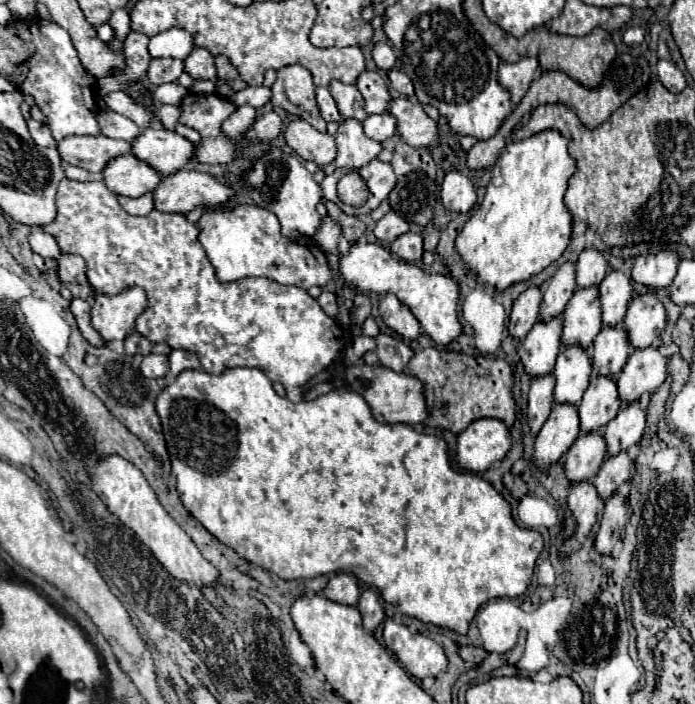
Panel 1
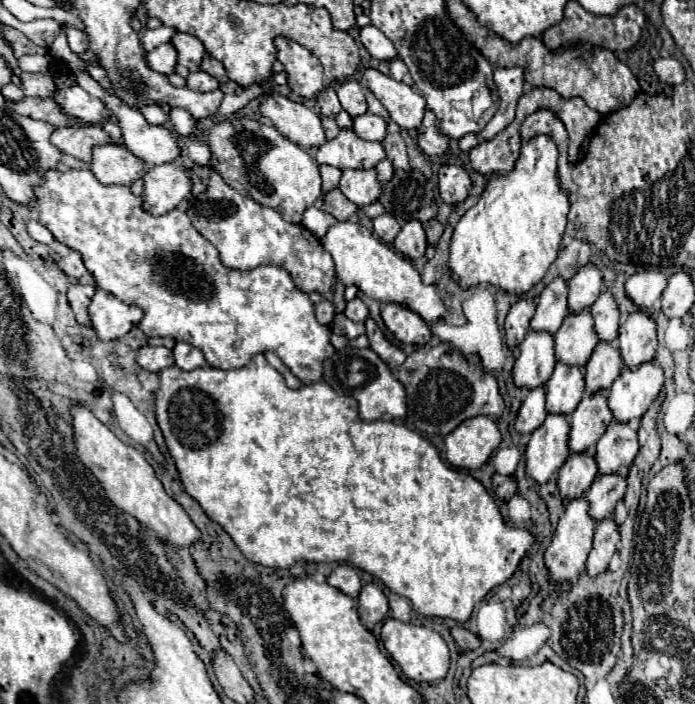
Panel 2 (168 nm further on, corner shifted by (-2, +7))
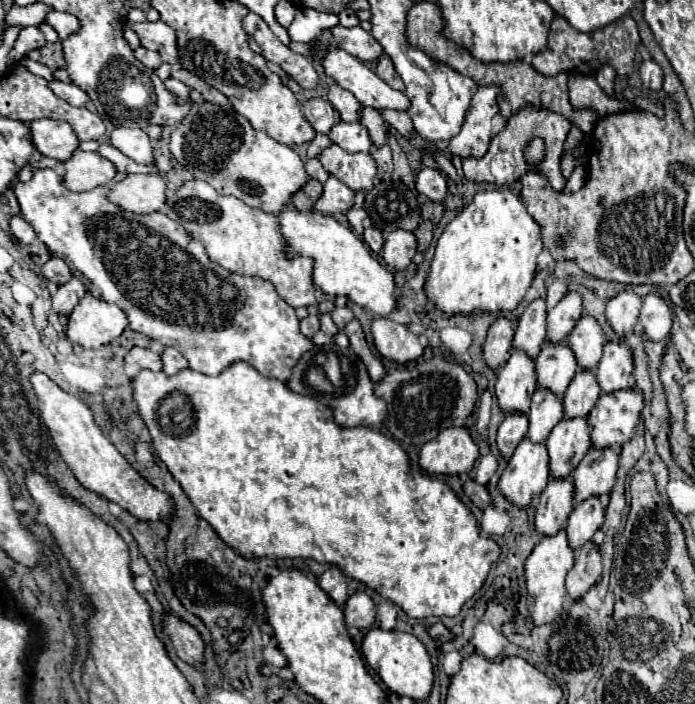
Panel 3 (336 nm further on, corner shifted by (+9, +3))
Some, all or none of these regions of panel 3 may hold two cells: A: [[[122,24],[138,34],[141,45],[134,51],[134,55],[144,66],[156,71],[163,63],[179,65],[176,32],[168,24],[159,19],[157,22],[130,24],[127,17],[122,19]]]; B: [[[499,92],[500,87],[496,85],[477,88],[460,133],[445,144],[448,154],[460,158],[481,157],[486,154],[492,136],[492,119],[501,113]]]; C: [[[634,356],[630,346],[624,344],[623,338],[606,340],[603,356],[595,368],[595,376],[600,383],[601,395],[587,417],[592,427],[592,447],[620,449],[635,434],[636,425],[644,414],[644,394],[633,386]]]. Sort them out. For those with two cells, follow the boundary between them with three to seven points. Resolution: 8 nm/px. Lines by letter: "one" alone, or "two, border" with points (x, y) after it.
A: two, border (141, 45), (154, 50), (163, 62)
B: one
C: two, border (632, 386), (616, 389), (601, 393)

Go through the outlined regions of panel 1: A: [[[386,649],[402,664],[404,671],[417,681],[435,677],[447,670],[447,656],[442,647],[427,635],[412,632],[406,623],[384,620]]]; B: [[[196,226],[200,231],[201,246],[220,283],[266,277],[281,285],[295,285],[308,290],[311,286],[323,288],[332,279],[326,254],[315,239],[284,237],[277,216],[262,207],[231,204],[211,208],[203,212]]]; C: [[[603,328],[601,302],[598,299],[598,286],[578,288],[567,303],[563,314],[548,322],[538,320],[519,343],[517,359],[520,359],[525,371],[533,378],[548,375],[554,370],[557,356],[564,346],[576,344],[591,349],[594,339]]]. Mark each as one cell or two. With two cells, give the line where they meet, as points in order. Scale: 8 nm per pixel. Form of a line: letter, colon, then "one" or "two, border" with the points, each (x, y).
A: one
B: one
C: two, border (562, 315), (561, 344), (563, 346)

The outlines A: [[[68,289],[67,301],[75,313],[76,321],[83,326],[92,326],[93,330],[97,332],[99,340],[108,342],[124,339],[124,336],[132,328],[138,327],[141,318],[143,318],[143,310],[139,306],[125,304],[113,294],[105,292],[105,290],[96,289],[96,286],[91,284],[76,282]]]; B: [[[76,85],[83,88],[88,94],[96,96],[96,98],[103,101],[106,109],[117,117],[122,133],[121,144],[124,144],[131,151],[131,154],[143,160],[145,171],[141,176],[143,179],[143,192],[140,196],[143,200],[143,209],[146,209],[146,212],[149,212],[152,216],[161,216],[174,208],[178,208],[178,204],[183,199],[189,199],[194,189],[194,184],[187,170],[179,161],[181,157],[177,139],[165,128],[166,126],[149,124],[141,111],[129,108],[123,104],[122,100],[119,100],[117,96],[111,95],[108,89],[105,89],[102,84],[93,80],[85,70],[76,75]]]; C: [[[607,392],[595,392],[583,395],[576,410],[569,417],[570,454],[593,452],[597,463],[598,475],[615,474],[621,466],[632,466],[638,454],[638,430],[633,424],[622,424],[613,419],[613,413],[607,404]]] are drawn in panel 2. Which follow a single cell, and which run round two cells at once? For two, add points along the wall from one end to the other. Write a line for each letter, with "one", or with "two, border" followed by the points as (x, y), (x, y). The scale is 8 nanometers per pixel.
A: two, border (96, 289), (87, 306), (90, 325)
B: two, border (179, 161), (160, 163), (145, 168)
C: two, border (613, 419), (596, 441), (592, 449), (593, 451)

